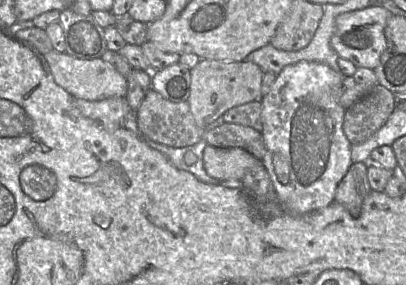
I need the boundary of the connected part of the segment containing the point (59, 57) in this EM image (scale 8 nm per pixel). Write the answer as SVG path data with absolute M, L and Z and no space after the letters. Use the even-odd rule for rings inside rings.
M51 50L45 54L45 59L56 83L75 99L100 101L114 97L126 97L127 79L102 58L79 59L65 52Z

